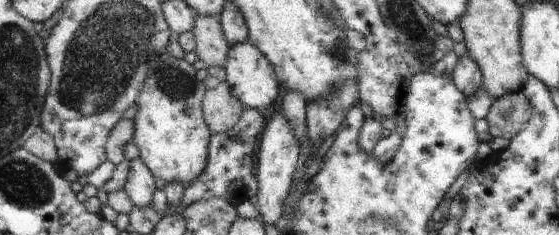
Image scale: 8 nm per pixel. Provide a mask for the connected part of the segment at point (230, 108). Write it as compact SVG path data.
M223 82L218 88L207 89L203 108L206 124L213 133L218 134L232 130L246 111L227 82Z

